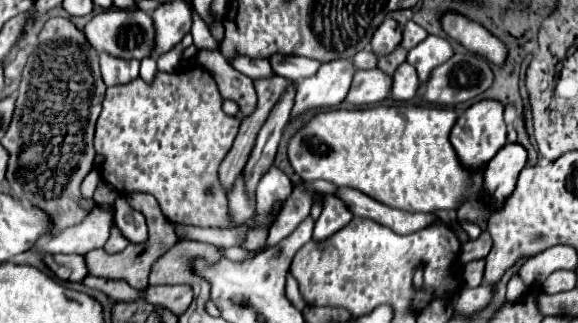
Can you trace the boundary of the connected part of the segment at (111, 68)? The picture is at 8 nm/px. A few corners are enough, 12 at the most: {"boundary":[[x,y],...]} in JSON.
{"boundary":[[100,55],[106,87],[130,83],[138,77],[140,61]]}

